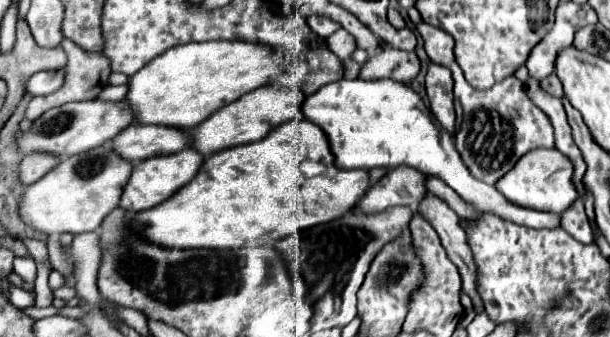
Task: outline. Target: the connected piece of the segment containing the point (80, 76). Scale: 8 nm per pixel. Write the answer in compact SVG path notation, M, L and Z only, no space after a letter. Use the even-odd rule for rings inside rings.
M62 40L60 44L66 54L68 54L68 68L66 68L66 76L64 76L64 84L60 90L48 94L48 96L34 96L26 108L26 118L28 120L36 120L42 112L54 108L54 106L62 106L66 102L76 102L76 100L94 100L102 88L108 86L108 76L110 76L110 62L102 52L86 52L84 48L80 48L76 42L72 40ZM102 76L104 76L104 86L102 86Z

